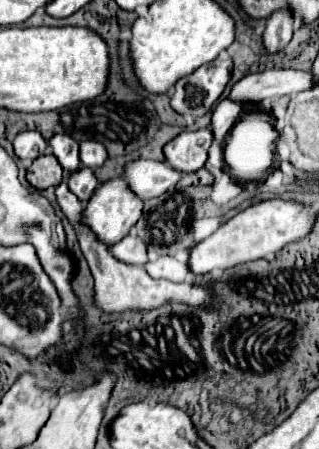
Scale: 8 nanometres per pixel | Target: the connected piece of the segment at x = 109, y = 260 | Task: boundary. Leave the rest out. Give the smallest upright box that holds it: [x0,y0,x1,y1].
[55,180,221,314]

